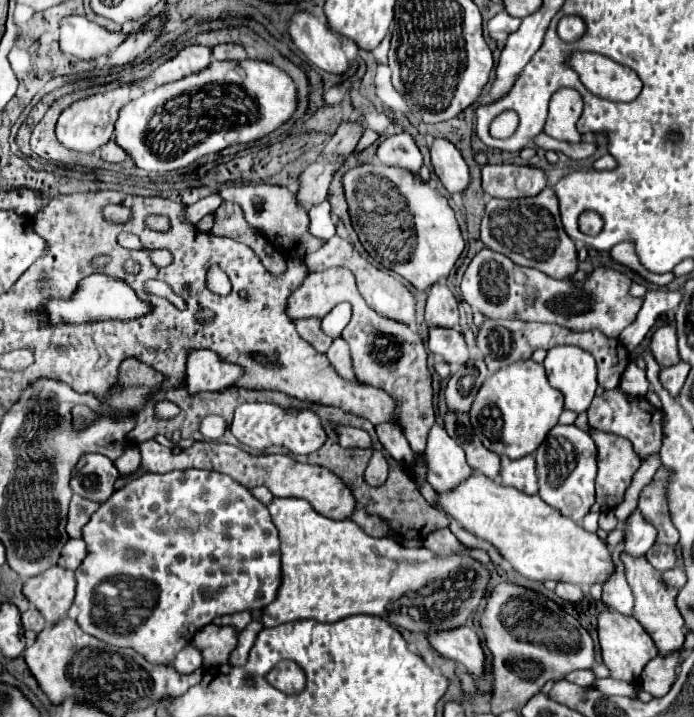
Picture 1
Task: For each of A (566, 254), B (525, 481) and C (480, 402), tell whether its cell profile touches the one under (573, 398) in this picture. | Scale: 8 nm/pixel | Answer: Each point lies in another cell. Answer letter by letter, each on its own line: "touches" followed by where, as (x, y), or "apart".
A: apart
B: apart
C: touches (553, 386)

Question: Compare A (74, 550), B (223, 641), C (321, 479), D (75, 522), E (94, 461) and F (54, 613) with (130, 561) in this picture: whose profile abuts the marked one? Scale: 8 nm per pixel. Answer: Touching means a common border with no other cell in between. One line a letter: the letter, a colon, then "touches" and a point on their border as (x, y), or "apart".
A: touches (85, 554)
B: touches (198, 629)
C: touches (203, 469)
D: touches (89, 520)
E: touches (108, 497)
F: touches (75, 588)

